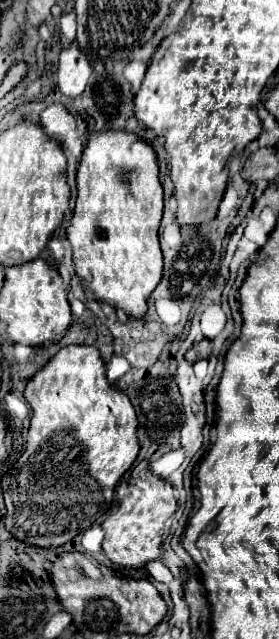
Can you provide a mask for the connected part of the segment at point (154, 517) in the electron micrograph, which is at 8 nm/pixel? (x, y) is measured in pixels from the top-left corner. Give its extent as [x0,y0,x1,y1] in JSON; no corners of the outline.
[102,462,178,568]

